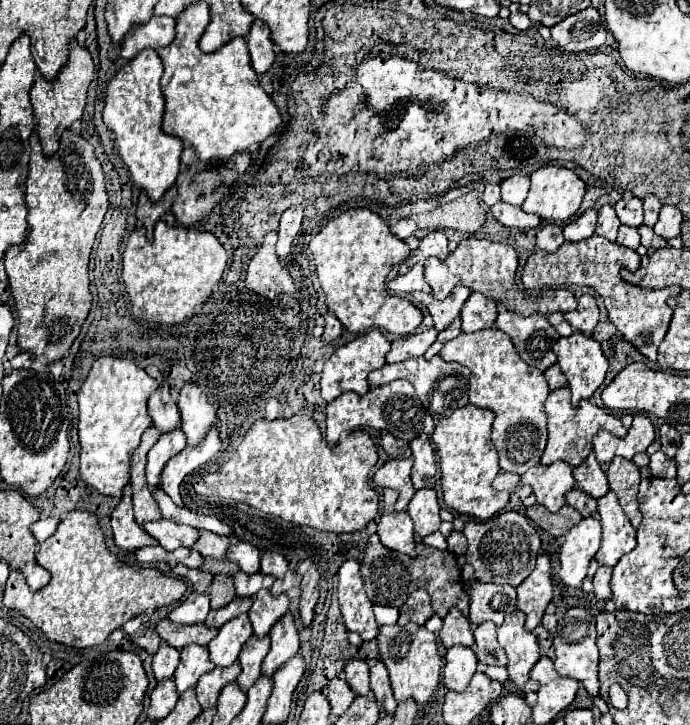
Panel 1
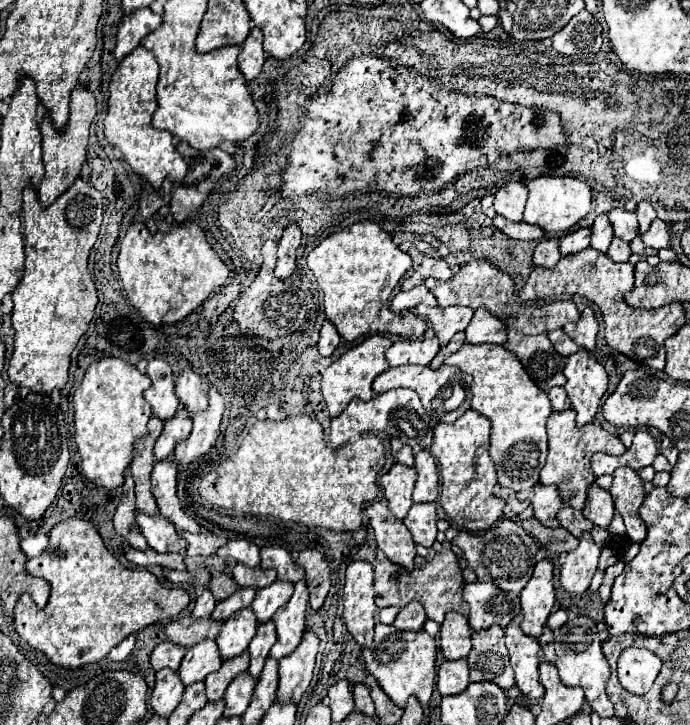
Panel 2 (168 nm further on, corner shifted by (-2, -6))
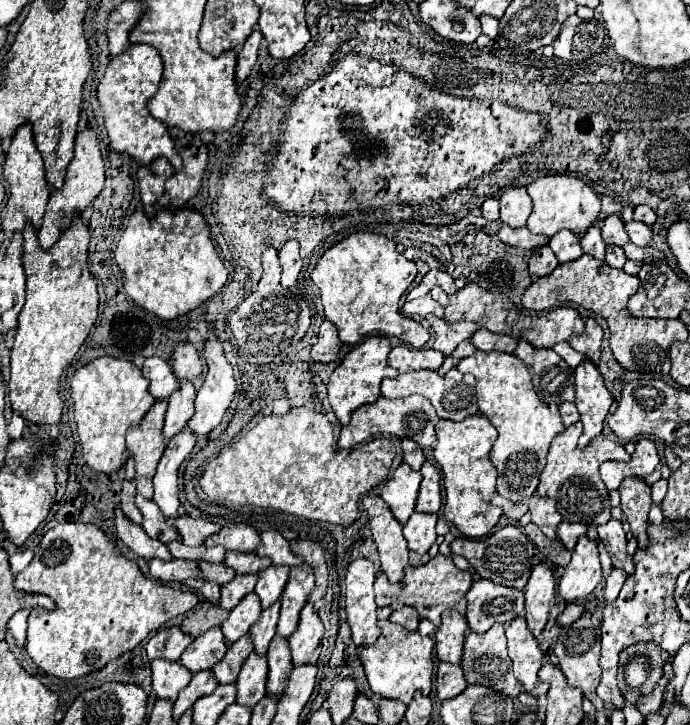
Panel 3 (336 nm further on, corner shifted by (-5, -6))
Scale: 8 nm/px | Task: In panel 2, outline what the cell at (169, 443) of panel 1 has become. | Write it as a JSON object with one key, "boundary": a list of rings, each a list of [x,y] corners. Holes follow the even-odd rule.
{"boundary":[[[182,406],[182,408],[176,412],[176,416],[168,418],[168,420],[164,422],[164,430],[162,430],[162,434],[160,434],[160,438],[156,440],[156,446],[154,446],[154,456],[156,456],[156,460],[164,460],[166,456],[170,456],[172,450],[174,450],[174,446],[176,446],[180,440],[188,438],[190,430],[192,430],[192,418],[190,418],[188,410]]]}

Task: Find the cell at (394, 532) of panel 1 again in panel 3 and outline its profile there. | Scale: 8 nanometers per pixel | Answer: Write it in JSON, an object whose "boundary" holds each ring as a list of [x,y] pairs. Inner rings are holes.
{"boundary":[[[365,496],[361,504],[369,514],[369,526],[379,550],[381,570],[387,574],[389,582],[401,582],[405,576],[403,570],[409,562],[407,540],[401,532],[403,526],[395,520],[393,512],[379,496]]]}

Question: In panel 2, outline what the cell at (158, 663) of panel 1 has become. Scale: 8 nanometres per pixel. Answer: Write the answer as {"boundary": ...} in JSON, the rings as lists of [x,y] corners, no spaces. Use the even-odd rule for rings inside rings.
{"boundary":[[[166,640],[162,644],[158,644],[152,654],[150,654],[150,664],[154,670],[160,670],[160,668],[170,668],[170,670],[178,670],[180,666],[180,660],[184,656],[186,648]]]}

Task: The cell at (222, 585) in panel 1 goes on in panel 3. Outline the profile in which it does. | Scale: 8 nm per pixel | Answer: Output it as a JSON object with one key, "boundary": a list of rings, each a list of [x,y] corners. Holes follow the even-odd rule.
{"boundary":[[[199,562],[201,566],[201,576],[205,580],[211,580],[211,582],[217,582],[219,586],[231,582],[235,578],[235,570],[233,568],[227,568],[225,564],[211,564],[211,562]]]}

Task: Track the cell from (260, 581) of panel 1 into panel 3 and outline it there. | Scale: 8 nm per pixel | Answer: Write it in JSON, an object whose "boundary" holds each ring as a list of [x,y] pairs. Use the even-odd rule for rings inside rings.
{"boundary":[[[227,552],[225,564],[231,566],[237,574],[259,574],[263,568],[271,566],[271,560],[261,558],[257,554],[243,554],[243,552]]]}

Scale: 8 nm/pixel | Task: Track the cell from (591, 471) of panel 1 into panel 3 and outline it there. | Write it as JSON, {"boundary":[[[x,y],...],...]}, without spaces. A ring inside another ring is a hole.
{"boundary":[[[611,518],[607,524],[597,524],[597,532],[599,532],[599,540],[603,542],[605,550],[609,552],[613,566],[615,568],[623,568],[627,560],[627,552],[625,552],[625,530],[621,528],[621,522]]]}

